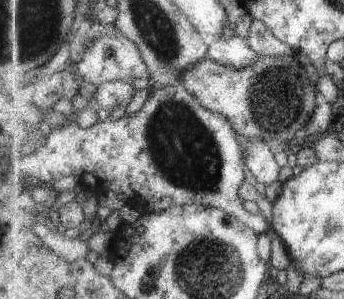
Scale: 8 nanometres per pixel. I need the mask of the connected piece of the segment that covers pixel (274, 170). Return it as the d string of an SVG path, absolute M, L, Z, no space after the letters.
M249 139L250 145L245 149L246 166L257 182L264 186L273 184L279 178L279 164L275 160L275 153L267 146L263 139Z

